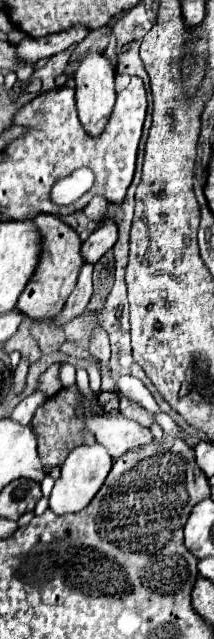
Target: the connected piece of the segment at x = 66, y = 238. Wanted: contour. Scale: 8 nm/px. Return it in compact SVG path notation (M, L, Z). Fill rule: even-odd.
M39 214L37 218L33 218L33 222L39 226L43 236L43 254L39 260L39 268L35 270L31 282L27 284L25 292L17 302L17 308L33 320L51 320L63 310L69 294L77 284L77 276L85 260L81 256L81 240L71 226L49 214Z

